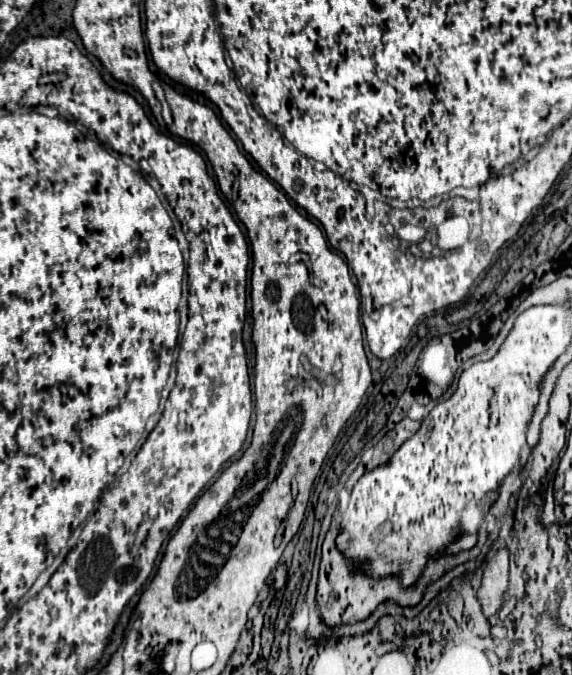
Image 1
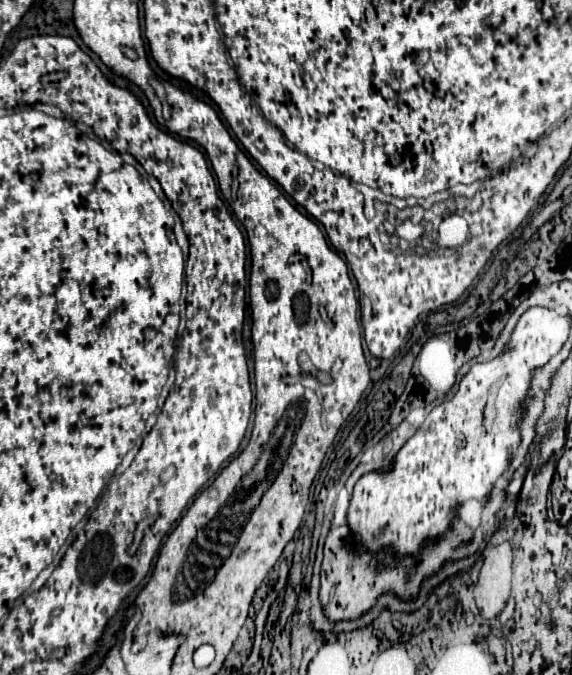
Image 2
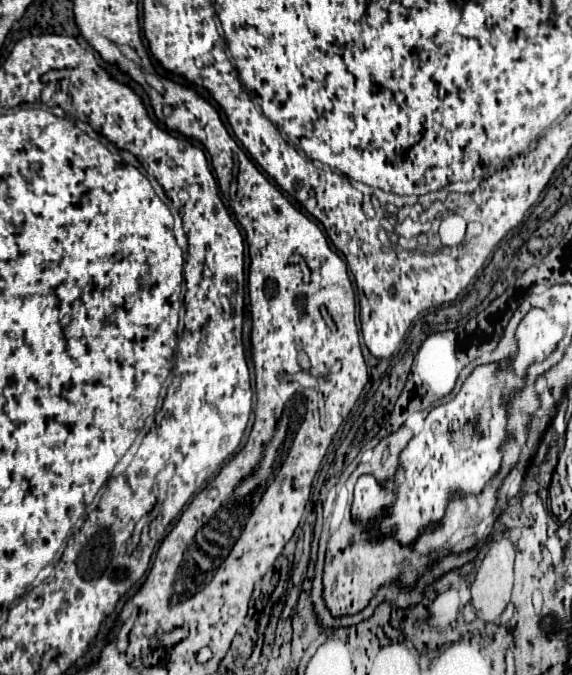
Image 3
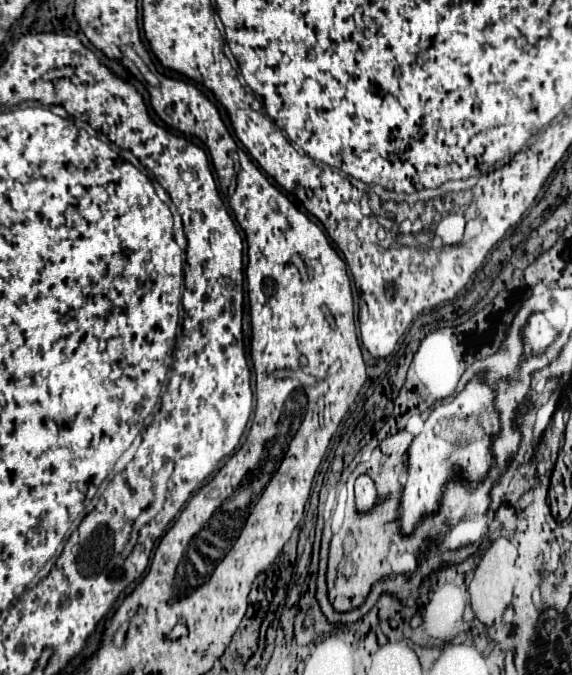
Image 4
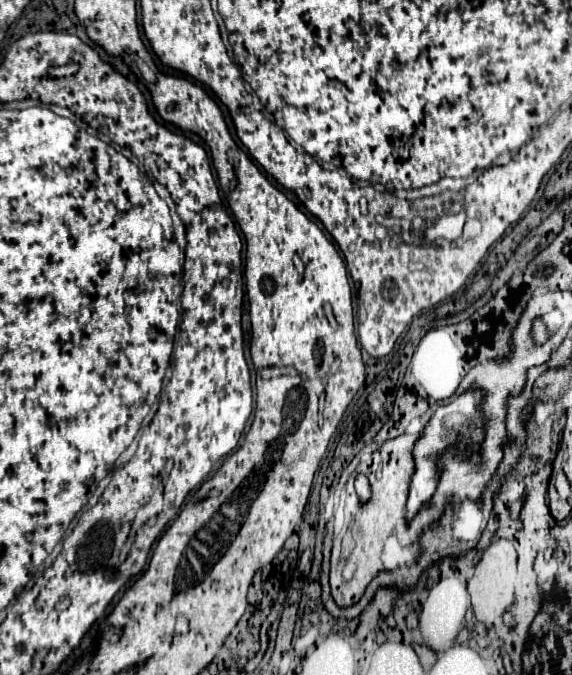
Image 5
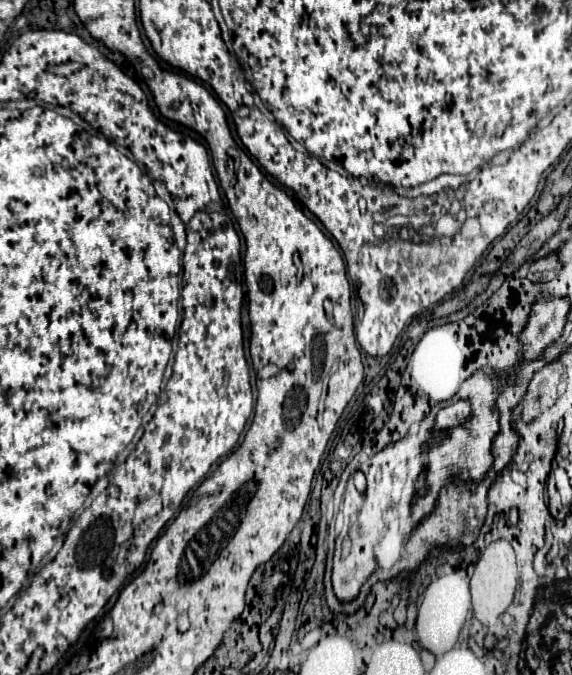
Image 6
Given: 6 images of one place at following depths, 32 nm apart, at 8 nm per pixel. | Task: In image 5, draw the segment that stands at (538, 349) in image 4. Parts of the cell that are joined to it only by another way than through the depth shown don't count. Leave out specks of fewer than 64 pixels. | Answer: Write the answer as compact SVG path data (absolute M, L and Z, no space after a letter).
M536 318L532 322L532 340L534 340L534 344L542 346L548 338L550 338L550 328L546 326L546 322L542 318Z

